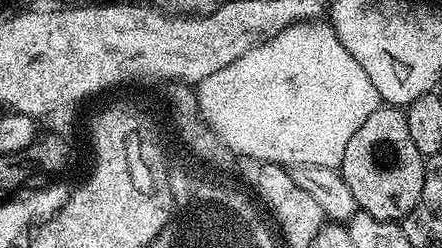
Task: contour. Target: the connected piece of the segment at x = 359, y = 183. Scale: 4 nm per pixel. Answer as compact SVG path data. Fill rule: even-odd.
M381 107L354 131L350 143L346 143L346 155L342 155L342 163L338 170L350 187L350 192L356 200L356 208L359 212L369 213L379 221L403 222L411 213L412 208L418 203L422 195L422 183L424 182L424 166L426 158L420 154L418 147L414 147L414 139L410 136L410 127L406 127L406 113L400 107Z

